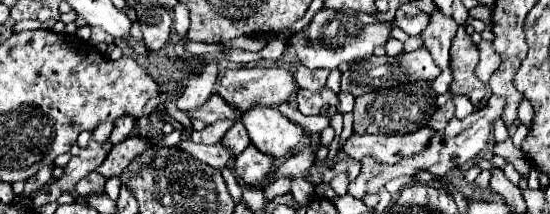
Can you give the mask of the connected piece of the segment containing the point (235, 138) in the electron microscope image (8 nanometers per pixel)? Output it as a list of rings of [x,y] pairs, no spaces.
[[[237,121],[227,133],[225,139],[221,139],[221,143],[225,143],[229,147],[229,151],[233,151],[233,159],[251,143],[249,135],[245,133],[245,127],[241,125],[241,121]]]

